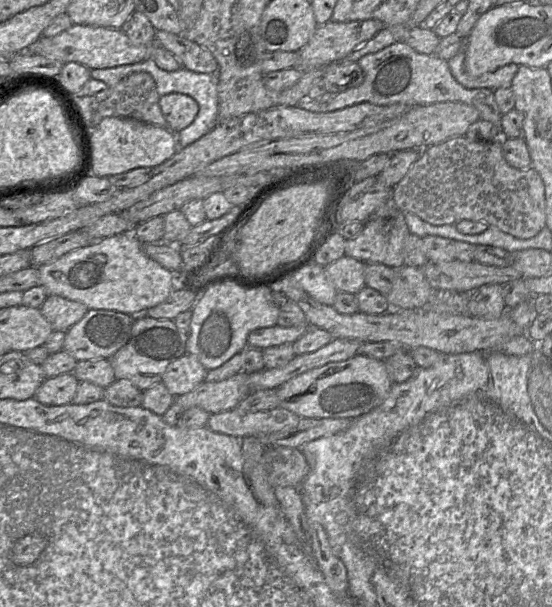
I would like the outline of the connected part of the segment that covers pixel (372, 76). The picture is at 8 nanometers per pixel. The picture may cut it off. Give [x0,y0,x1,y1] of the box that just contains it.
[298,41,502,126]

